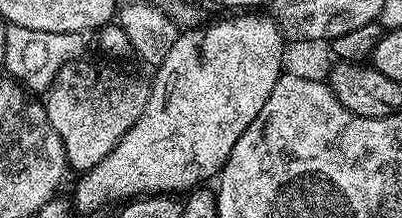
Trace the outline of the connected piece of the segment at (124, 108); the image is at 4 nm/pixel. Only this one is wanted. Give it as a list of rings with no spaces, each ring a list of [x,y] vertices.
[[[76,57],[64,65],[45,92],[47,116],[65,145],[65,157],[76,172],[87,171],[114,147],[145,113],[151,83],[139,75],[118,71],[115,67],[102,67]]]

